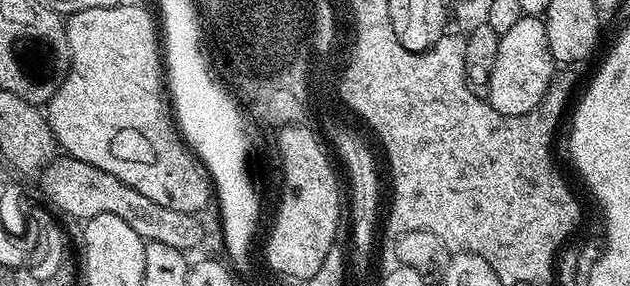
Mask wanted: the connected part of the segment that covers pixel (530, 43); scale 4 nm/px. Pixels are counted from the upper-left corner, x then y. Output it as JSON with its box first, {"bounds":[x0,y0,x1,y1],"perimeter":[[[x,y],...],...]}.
{"bounds":[486,16,557,116],"perimeter":[[[525,16],[499,36],[497,64],[493,64],[493,76],[489,80],[486,99],[497,112],[509,116],[521,116],[536,110],[557,73],[557,64],[549,52],[549,39],[545,37],[542,17]]]}

